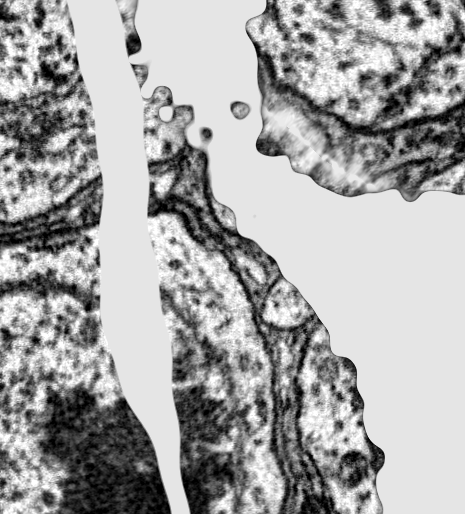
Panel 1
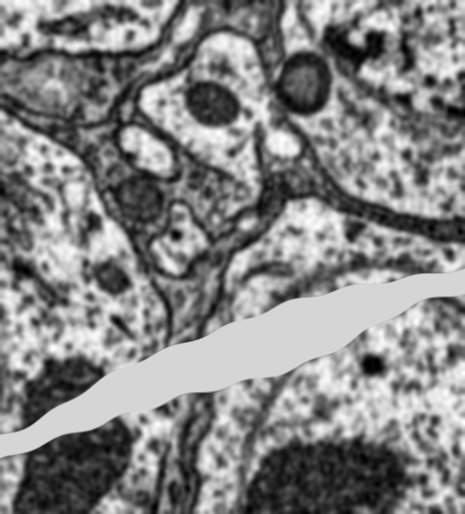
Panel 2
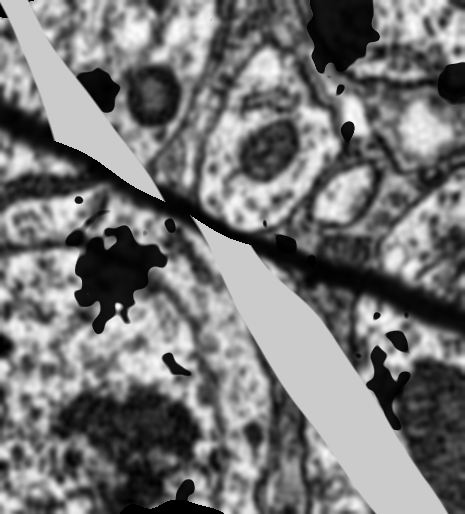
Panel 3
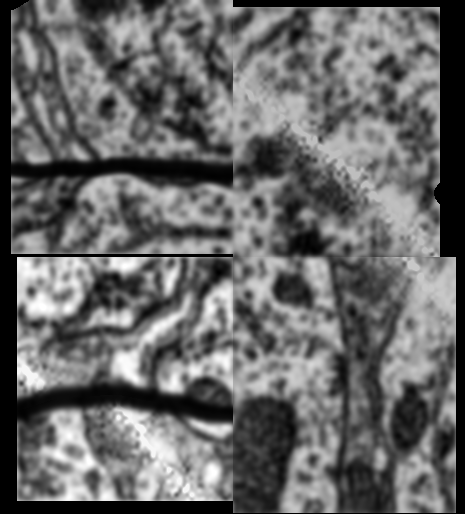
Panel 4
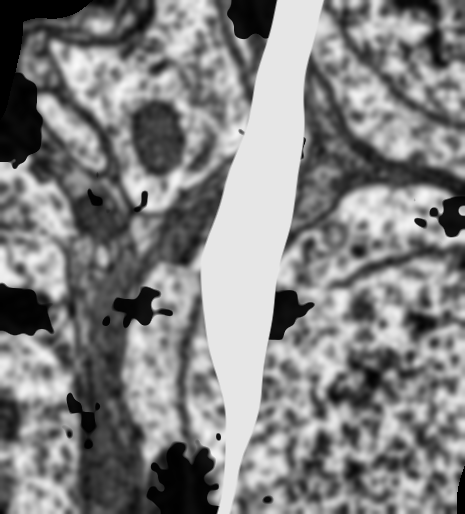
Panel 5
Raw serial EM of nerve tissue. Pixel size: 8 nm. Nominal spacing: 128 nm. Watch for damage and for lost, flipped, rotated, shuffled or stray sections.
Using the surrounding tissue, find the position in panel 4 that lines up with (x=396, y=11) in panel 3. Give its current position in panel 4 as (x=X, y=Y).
(x=99, y=274)

